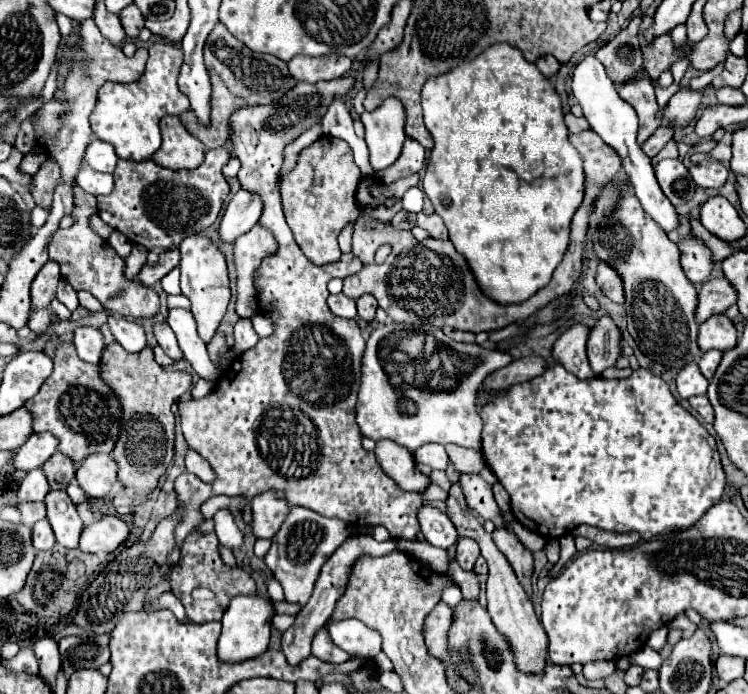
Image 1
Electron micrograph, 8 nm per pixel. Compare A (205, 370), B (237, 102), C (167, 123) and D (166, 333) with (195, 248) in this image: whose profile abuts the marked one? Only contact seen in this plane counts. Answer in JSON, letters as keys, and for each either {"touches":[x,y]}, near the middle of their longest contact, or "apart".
{"A":{"touches":[196,327]},"B":"apart","C":"apart","D":"apart"}

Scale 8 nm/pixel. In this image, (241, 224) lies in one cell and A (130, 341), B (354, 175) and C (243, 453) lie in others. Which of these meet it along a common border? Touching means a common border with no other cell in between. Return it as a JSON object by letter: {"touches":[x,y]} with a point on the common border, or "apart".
{"A":"apart","B":"apart","C":{"touches":[258,197]}}

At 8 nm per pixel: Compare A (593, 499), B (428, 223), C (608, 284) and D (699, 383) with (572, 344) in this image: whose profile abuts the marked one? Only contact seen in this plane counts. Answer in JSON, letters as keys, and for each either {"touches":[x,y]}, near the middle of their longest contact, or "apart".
{"A":{"touches":[573,373]},"B":"apart","C":"apart","D":"apart"}

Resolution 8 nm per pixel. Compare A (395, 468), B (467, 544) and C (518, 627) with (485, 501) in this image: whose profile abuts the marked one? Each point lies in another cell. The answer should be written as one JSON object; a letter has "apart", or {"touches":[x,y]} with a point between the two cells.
{"A":"apart","B":"apart","C":{"touches":[466,498]}}

